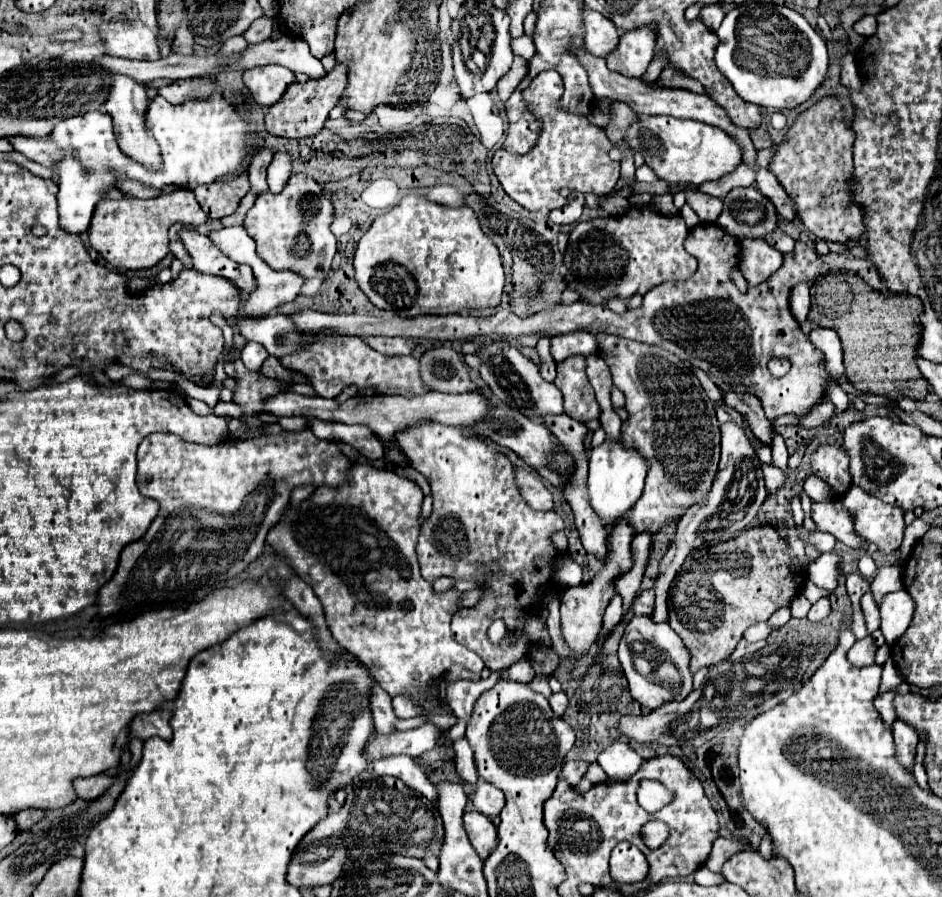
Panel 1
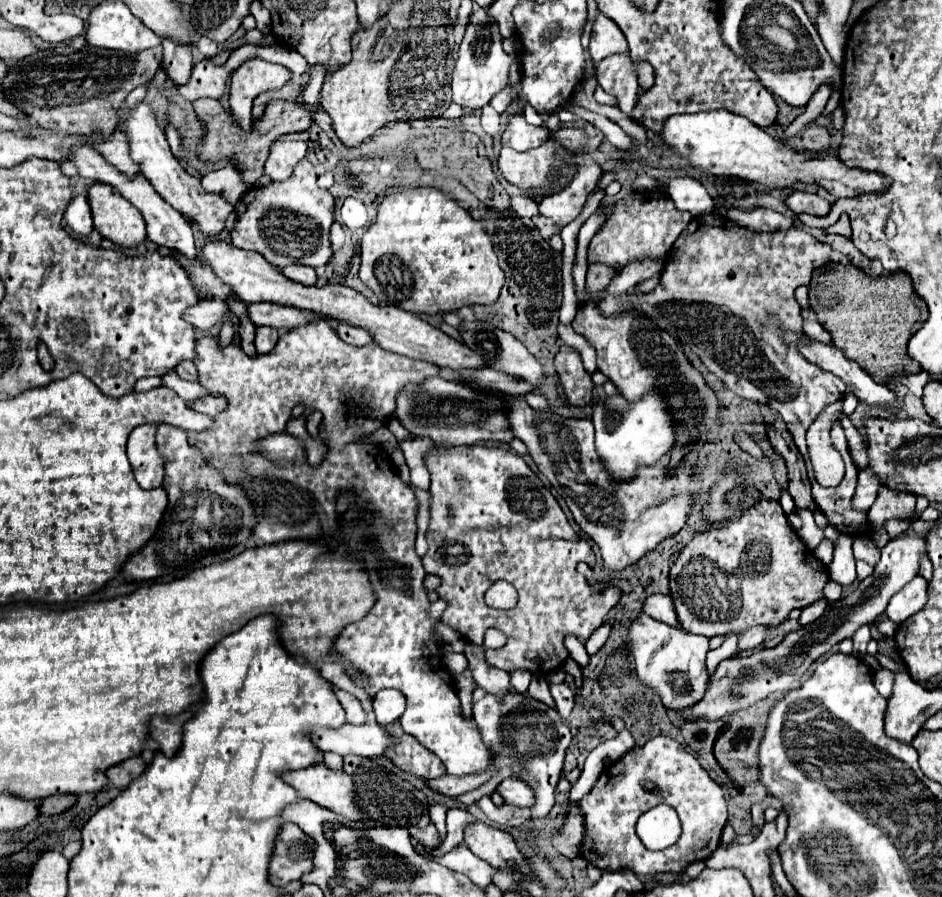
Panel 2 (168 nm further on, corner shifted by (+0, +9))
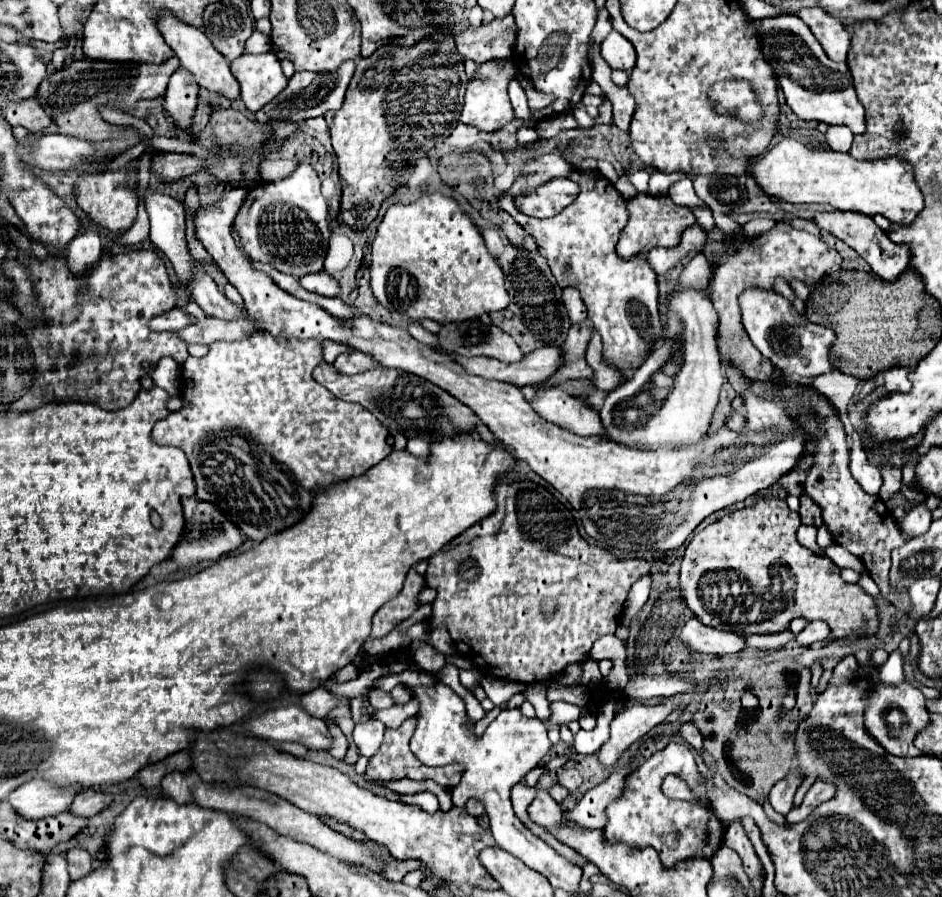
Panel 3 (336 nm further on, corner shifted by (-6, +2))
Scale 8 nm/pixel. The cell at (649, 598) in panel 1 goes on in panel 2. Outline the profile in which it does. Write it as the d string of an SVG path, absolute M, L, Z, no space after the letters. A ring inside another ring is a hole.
M655 594L655 596L649 596L645 600L645 614L655 618L655 620L661 620L669 626L675 626L675 628L681 628L679 620L677 620L677 612L675 612L675 606L673 606L673 600L669 596L663 596L663 594Z

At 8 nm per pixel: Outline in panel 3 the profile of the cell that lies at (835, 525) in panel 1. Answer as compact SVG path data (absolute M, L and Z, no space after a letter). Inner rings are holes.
M859 431L851 433L851 473L857 479L857 483L863 485L863 491L867 491L869 495L879 495L883 483L881 473L867 461Z

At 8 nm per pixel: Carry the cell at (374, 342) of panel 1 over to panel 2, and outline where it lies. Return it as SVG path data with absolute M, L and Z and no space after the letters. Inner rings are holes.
M343 322L333 324L333 330L337 332L339 338L343 338L343 342L347 342L347 344L351 344L351 346L363 346L363 344L373 342L371 334L367 334L365 330L359 330L359 328L355 328L355 326L347 326L347 324L343 324Z

